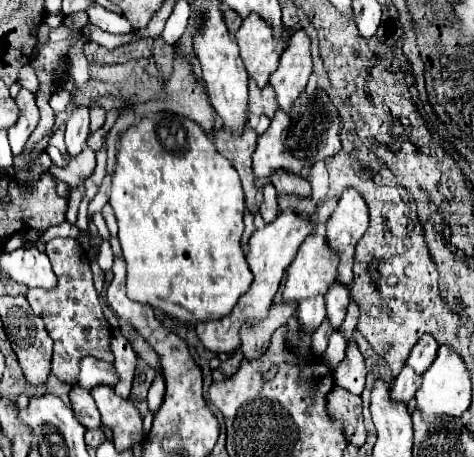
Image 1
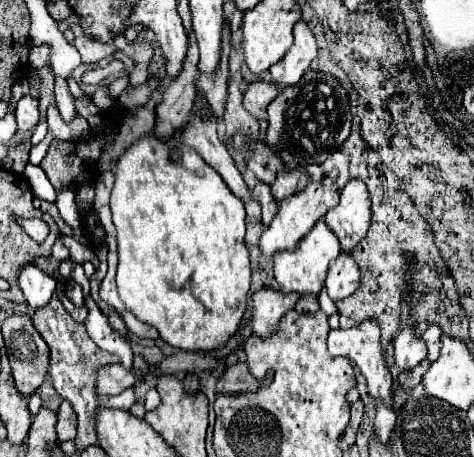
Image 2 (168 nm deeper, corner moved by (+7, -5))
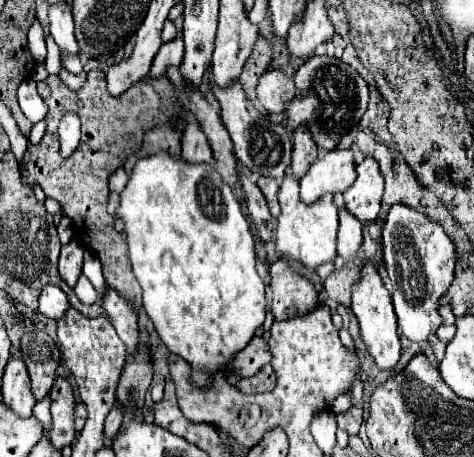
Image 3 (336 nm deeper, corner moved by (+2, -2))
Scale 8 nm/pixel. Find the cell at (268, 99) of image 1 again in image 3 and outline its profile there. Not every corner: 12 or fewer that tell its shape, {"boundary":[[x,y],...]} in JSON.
{"boundary":[[284,72],[260,76],[256,94],[268,112],[284,112],[296,86]]}

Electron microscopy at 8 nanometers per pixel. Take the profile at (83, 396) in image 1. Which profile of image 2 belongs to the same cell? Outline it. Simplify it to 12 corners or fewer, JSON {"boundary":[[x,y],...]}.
{"boundary":[[69,401],[57,411],[57,435],[73,441],[77,435],[77,415]]}

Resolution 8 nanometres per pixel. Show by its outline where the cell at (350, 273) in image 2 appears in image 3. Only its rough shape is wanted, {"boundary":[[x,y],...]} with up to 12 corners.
{"boundary":[[340,210],[338,256],[354,262],[362,248],[362,224]]}

